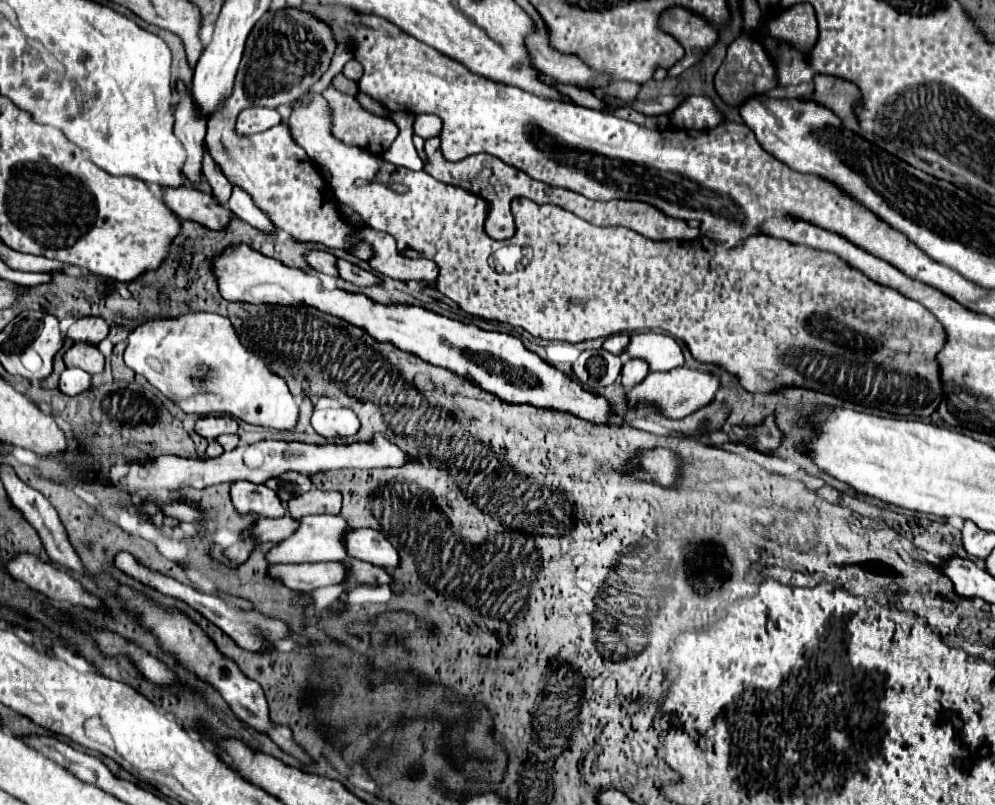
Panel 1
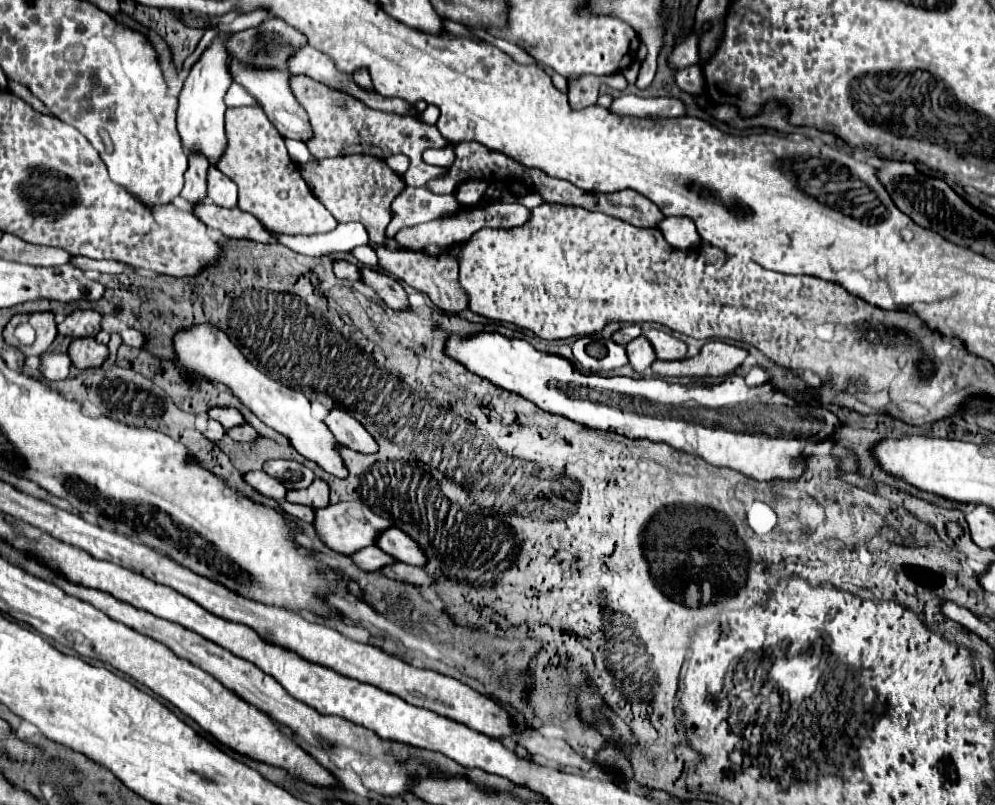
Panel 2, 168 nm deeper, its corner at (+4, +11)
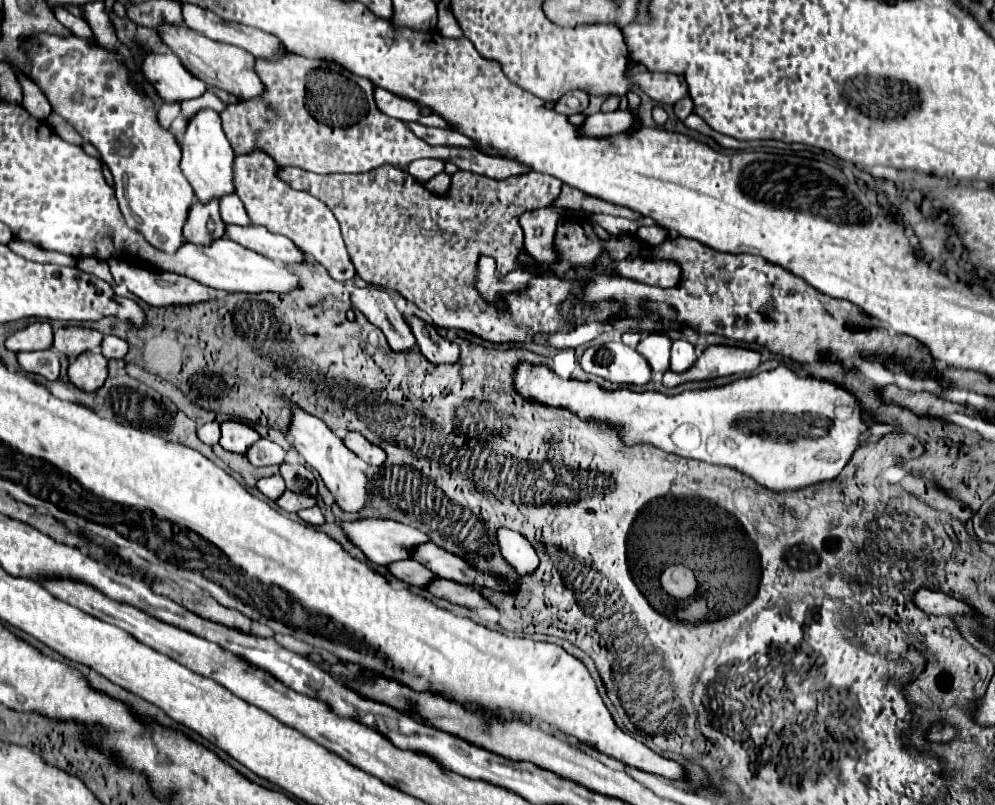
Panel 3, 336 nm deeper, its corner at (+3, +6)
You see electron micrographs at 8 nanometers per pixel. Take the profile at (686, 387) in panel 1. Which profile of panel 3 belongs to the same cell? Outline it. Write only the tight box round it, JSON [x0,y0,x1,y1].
[663,346,761,388]

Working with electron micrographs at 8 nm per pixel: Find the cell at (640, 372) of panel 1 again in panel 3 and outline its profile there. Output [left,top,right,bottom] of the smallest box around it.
[637,334,671,374]

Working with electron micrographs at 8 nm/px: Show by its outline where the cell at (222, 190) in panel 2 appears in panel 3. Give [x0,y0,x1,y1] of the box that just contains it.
[219,196,251,226]

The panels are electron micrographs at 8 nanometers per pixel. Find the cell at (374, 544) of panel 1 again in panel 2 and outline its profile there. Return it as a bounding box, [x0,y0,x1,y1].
[376,527,426,567]

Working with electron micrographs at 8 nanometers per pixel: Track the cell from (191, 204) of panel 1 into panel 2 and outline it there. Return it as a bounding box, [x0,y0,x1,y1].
[192,201,276,243]

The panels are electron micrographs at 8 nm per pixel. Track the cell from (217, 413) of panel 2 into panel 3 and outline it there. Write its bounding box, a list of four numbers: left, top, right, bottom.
[221,420,261,454]

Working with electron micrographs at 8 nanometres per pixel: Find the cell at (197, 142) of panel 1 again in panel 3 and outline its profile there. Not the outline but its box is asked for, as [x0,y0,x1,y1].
[183,204,225,246]

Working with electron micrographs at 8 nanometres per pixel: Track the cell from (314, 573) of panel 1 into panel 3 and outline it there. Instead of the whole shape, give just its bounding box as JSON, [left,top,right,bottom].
[389,560,439,586]

